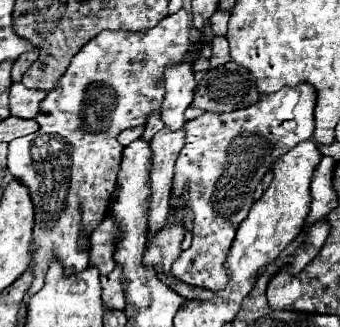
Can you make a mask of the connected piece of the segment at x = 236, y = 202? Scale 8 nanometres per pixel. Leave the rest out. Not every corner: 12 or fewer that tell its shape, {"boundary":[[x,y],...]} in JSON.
{"boundary":[[307,84],[185,122],[169,206],[193,212],[171,272],[223,290],[273,162],[313,136]]}

